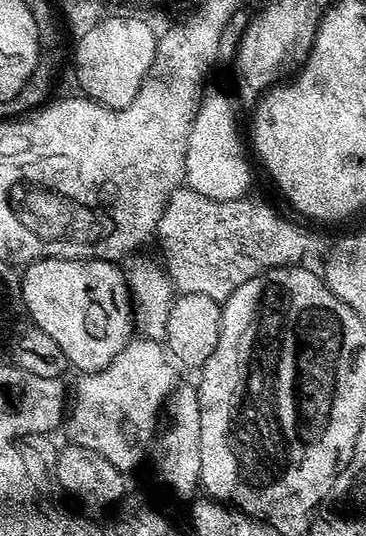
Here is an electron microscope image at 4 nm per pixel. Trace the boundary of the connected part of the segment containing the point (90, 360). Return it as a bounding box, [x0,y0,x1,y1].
[20,257,134,373]

